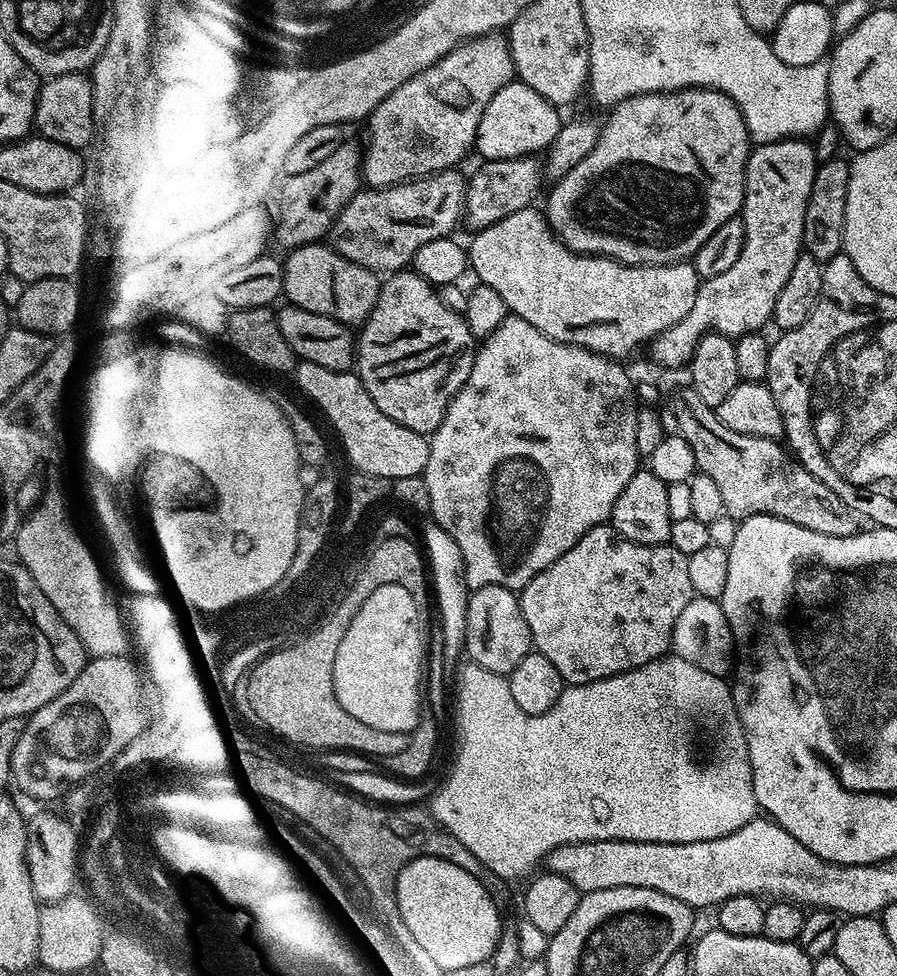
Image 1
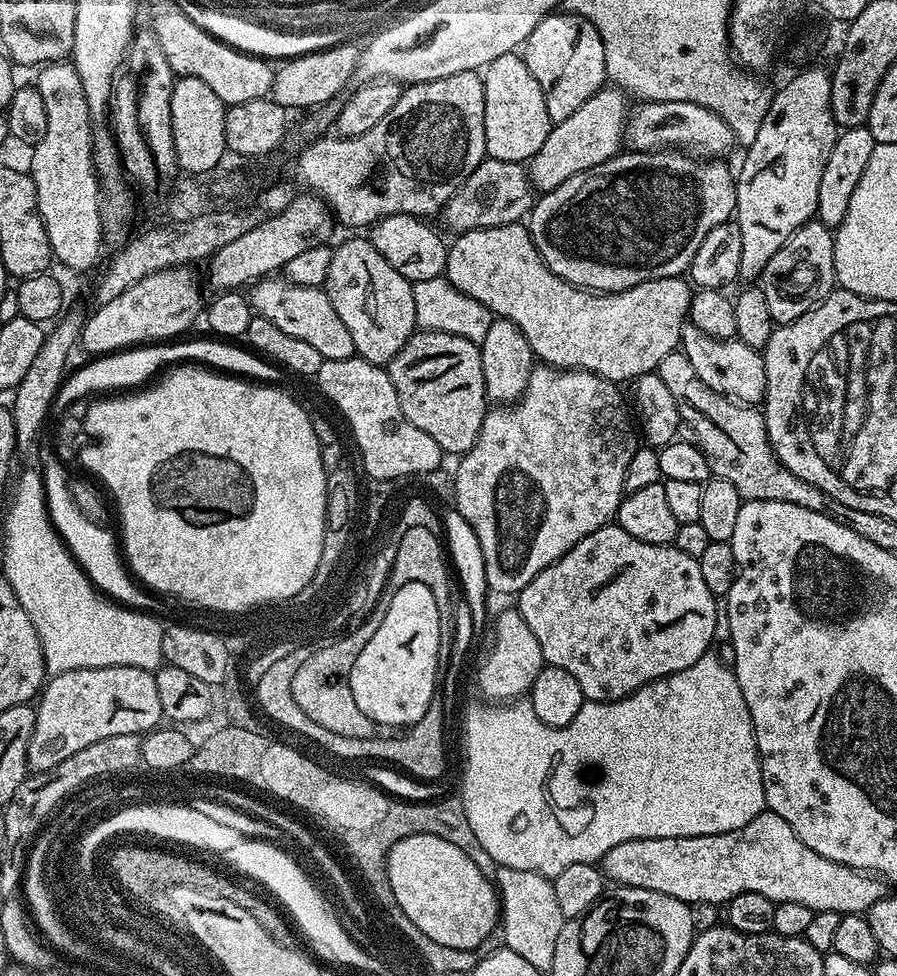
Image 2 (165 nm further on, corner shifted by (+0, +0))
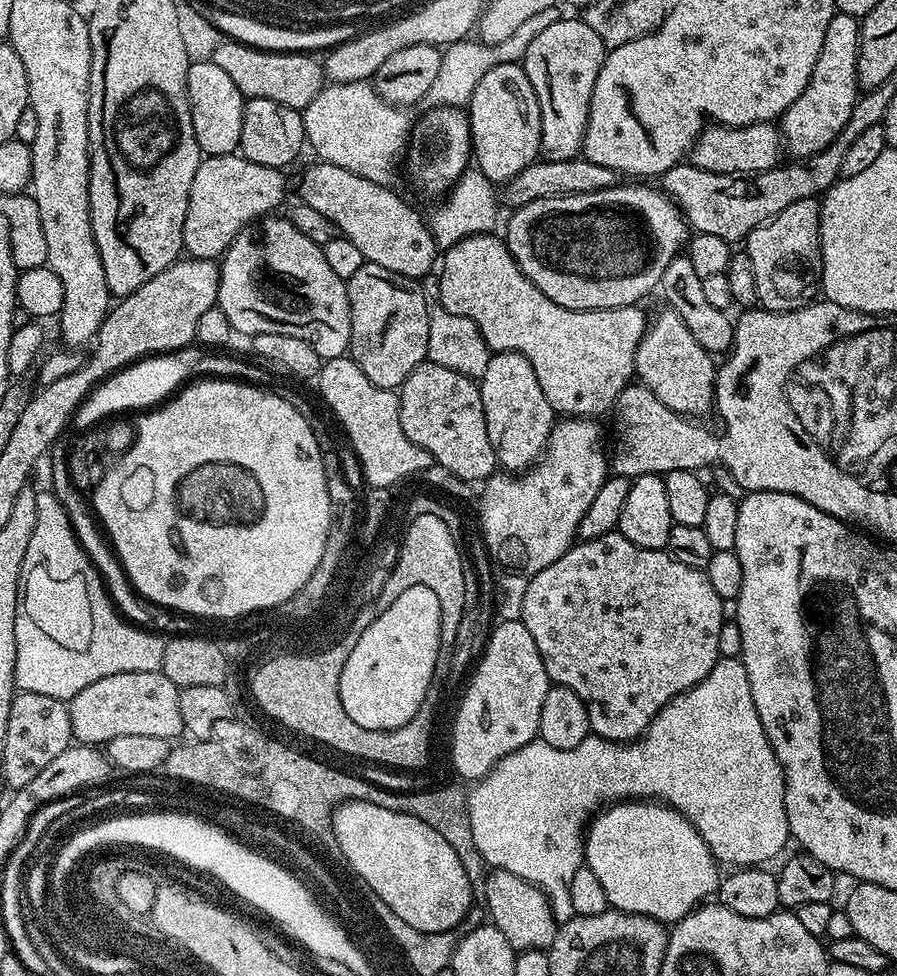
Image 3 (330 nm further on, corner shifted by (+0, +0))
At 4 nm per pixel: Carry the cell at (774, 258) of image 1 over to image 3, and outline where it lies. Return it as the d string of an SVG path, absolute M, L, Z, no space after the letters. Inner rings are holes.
M837 12L830 18L830 26L826 26L826 38L822 38L818 62L814 62L814 74L810 74L806 90L794 98L778 121L783 147L796 155L793 157L807 158L830 146L855 110L860 26L861 21L857 17L845 12Z

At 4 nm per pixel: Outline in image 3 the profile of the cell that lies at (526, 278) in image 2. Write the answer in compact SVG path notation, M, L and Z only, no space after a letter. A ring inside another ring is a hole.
M486 232L464 238L462 242L458 242L443 253L442 263L438 268L438 301L442 307L445 307L452 314L465 315L466 318L470 318L470 321L478 326L482 338L488 343L488 347L493 353L517 352L525 356L530 362L530 366L534 366L538 386L542 386L542 394L546 394L546 402L550 402L553 413L563 414L568 418L600 418L600 415L607 408L609 411L615 405L617 398L622 394L622 390L627 388L633 379L636 370L636 351L644 340L644 333L650 327L649 317L647 315L644 317L643 307L635 304L625 308L591 308L589 312L579 312L558 306L558 302L550 302L550 298L546 298L546 294L542 294L542 290L538 290L538 286L534 286L534 282L530 282L530 278L526 278L526 274L522 274L518 262L510 254L507 243L501 237L499 240L496 234Z

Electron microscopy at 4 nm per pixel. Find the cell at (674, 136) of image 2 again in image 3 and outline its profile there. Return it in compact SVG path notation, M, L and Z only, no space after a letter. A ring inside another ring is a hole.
M713 123L705 127L690 149L690 163L714 174L751 176L758 172L769 172L781 163L782 133L775 123L751 124L745 128L727 128Z

